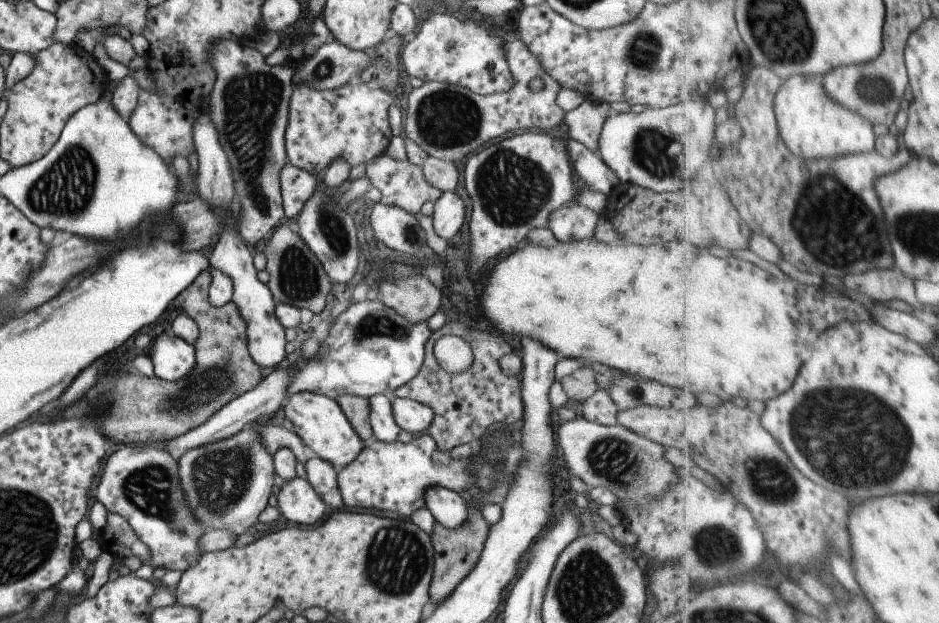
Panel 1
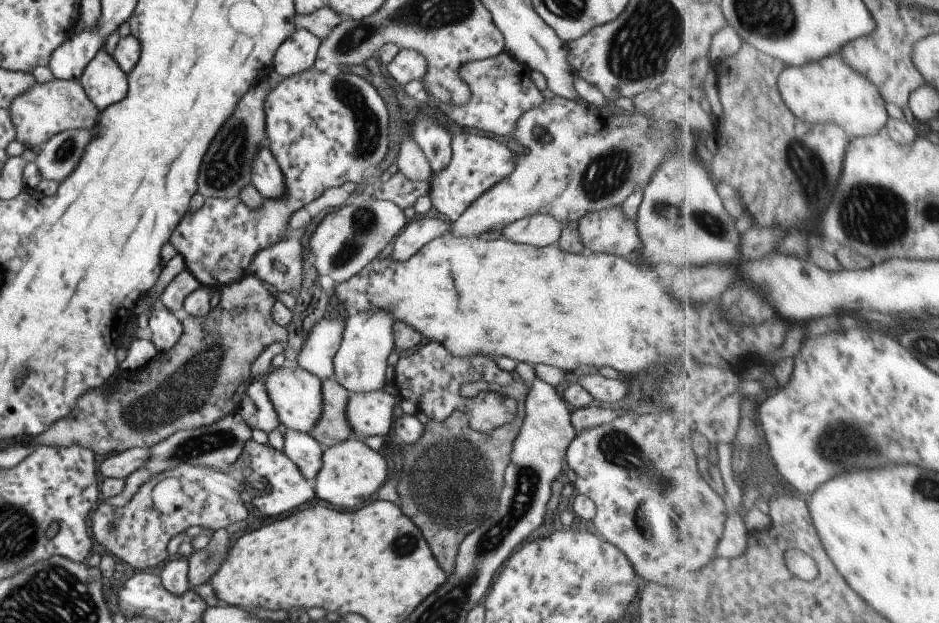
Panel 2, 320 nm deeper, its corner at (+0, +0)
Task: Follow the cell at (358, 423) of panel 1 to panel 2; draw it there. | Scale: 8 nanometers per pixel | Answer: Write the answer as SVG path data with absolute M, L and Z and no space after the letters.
M333 378L320 381L320 387L321 412L308 433L323 451L328 446L352 438L352 432L344 413L349 392Z

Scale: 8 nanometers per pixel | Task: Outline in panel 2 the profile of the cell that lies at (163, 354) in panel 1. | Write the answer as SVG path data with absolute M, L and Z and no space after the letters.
M155 304L148 314L150 341L156 352L169 350L178 340L182 333L182 326L170 310L162 304Z

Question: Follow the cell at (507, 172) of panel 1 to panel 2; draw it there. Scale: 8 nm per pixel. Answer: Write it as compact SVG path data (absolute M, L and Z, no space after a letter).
M465 131L452 135L450 147L452 155L447 166L430 173L428 197L432 212L441 213L454 221L481 193L512 171L515 153L511 153L497 138Z

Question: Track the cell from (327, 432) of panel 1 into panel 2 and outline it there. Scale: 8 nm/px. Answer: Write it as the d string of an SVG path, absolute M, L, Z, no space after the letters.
M279 366L271 368L264 376L264 387L277 415L278 421L287 429L308 433L321 412L320 380L304 368L297 366Z

